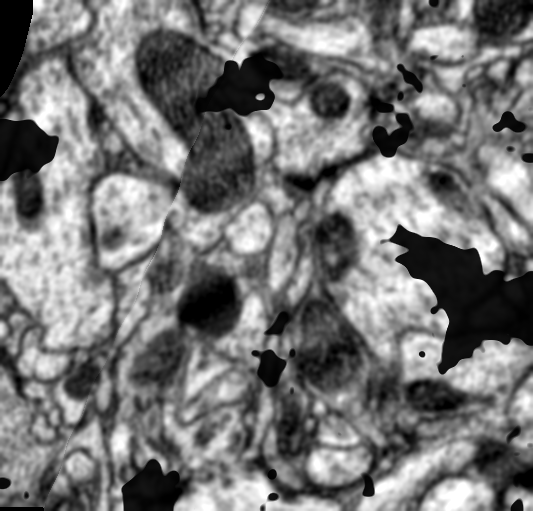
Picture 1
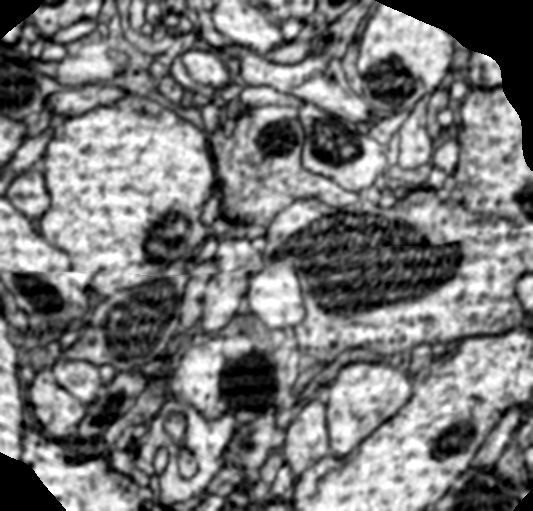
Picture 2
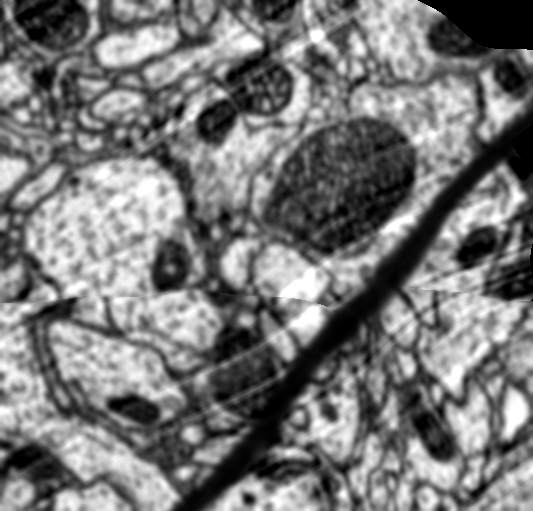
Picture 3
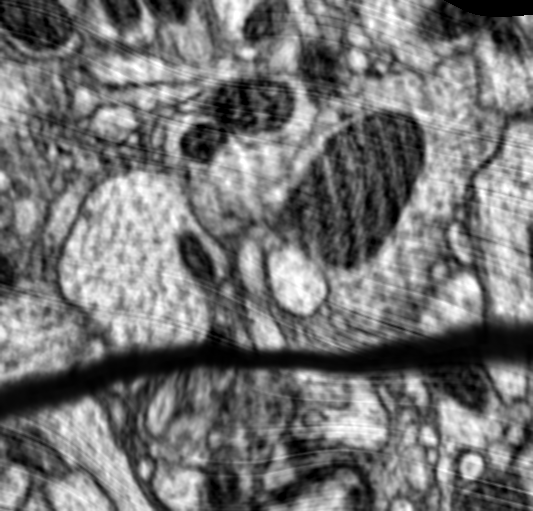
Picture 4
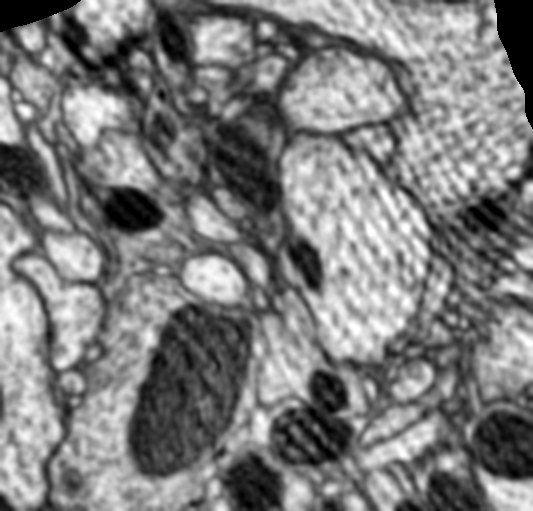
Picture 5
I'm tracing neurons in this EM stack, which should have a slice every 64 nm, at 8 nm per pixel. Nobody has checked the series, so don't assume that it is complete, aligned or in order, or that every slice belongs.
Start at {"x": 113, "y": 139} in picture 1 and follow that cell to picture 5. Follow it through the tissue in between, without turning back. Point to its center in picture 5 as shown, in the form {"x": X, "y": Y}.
{"x": 73, "y": 385}

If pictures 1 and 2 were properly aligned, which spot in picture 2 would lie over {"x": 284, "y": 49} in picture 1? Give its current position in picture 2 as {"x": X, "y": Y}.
{"x": 349, "y": 128}

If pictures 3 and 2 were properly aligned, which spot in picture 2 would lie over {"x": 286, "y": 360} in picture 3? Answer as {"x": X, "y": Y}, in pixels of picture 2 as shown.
{"x": 181, "y": 326}

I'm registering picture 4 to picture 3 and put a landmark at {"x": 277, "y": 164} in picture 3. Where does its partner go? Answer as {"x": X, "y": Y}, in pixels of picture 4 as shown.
{"x": 288, "y": 174}

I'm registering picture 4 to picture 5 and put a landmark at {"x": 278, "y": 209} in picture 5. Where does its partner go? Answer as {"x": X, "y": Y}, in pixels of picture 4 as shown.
{"x": 215, "y": 320}

